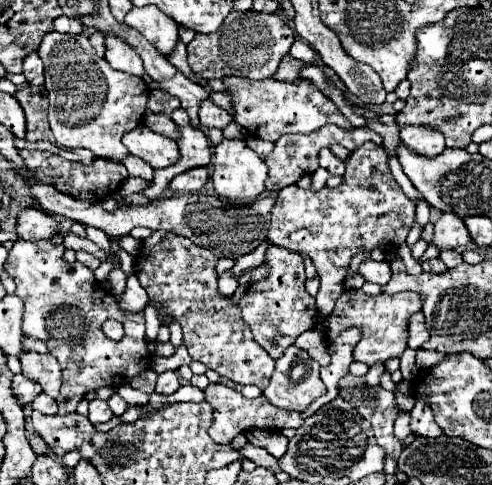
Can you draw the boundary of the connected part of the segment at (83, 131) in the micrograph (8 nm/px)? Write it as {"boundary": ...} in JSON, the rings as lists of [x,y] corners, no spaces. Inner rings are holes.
{"boundary":[[[48,32],[40,42],[38,54],[44,60],[44,70],[46,70],[44,86],[50,98],[48,120],[56,144],[62,148],[88,148],[96,156],[108,160],[124,160],[128,156],[128,148],[122,144],[122,136],[126,134],[126,130],[132,130],[142,122],[142,116],[146,112],[148,92],[150,92],[148,84],[132,74],[112,70],[104,58],[98,58],[92,52],[92,46],[84,34],[70,36],[60,32]]]}

